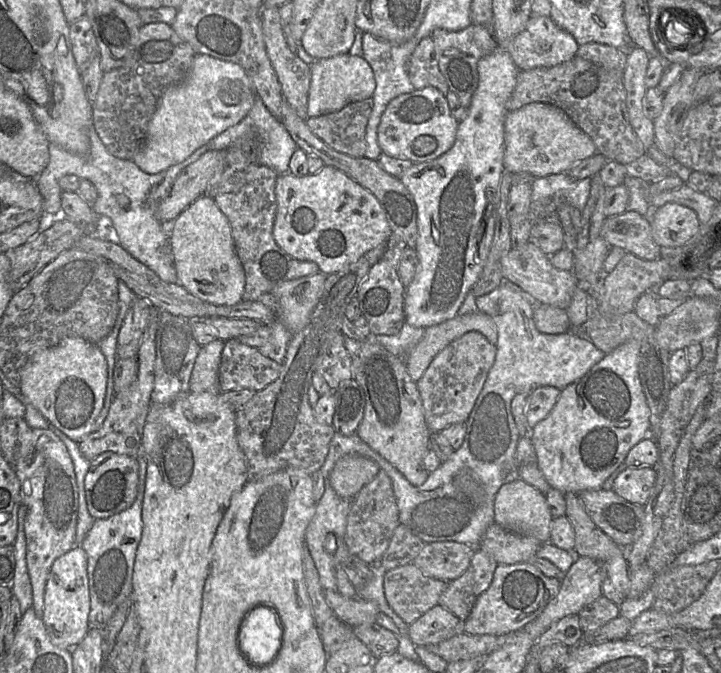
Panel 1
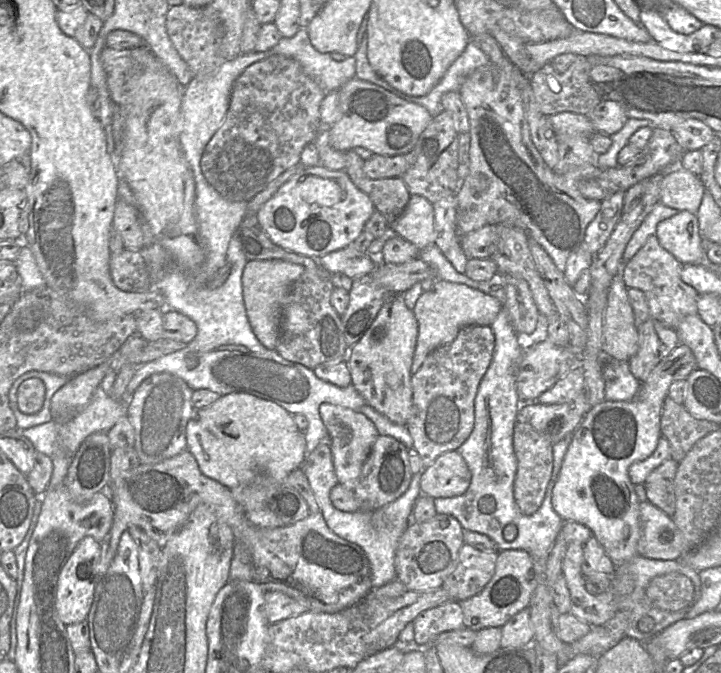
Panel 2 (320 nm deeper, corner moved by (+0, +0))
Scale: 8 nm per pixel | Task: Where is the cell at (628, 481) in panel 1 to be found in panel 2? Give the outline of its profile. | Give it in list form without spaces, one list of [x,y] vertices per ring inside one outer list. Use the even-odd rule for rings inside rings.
[[[672,459],[664,461],[647,476],[643,484],[647,500],[670,516],[676,508],[674,478],[678,466]]]

